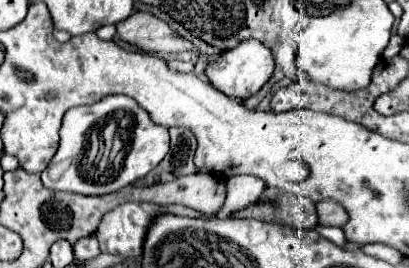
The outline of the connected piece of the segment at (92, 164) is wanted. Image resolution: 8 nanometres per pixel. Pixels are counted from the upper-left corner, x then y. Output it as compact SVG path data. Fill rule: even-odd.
M117 94L91 106L77 106L67 112L61 128L61 144L41 180L49 190L63 190L87 196L117 192L147 176L169 152L169 128L151 120L133 98ZM103 144L111 152L103 154Z

